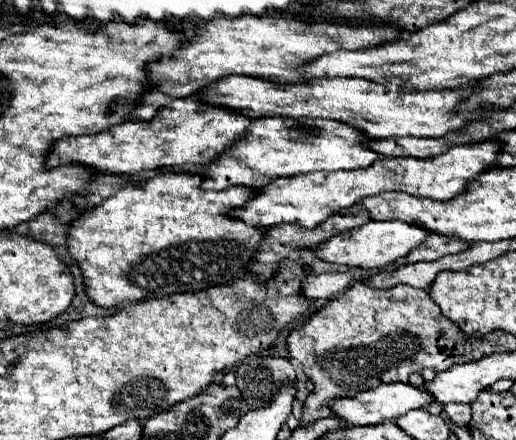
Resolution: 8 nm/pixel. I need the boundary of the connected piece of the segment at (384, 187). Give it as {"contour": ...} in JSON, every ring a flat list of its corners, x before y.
{"contour":[[478,142,452,146,452,150,432,158,380,158,380,162,374,162,364,170,315,171,292,178,276,178,276,182,256,190,254,198,250,198,244,206,230,210,228,216,254,228,270,228,274,224,286,222,310,230,328,220,340,208,348,208,354,202,380,192,398,190,420,198,450,200,466,188,468,180,492,168,492,162,498,158,498,154,500,146,496,142]]}

